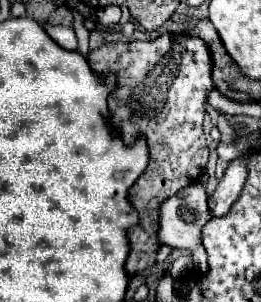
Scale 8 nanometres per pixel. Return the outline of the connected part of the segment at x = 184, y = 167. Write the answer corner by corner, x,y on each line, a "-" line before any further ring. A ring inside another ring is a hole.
165,32
149,42
103,44
89,52
87,62
99,74
113,72
117,76
119,88
109,96
109,112
111,124
121,132
125,144
131,144
137,134
145,134
149,144
149,166
129,190
129,202
141,218
141,230
129,230
131,254
125,270
133,276
149,270
157,262
161,248
157,236
161,202
197,182
207,168
209,148
203,132
203,116
207,94
215,88
211,80
213,58
209,46
197,36

